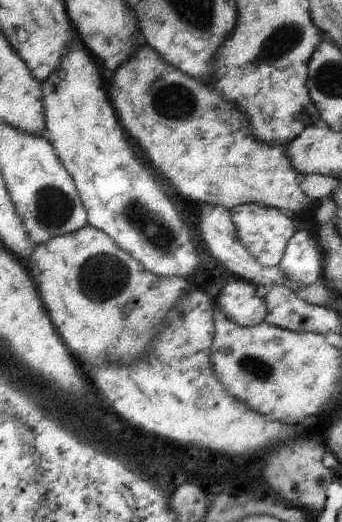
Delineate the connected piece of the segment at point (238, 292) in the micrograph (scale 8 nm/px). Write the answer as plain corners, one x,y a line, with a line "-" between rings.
246,280
227,284
214,298
214,304
234,323
252,327
265,321
267,307
264,297
256,295
257,286

